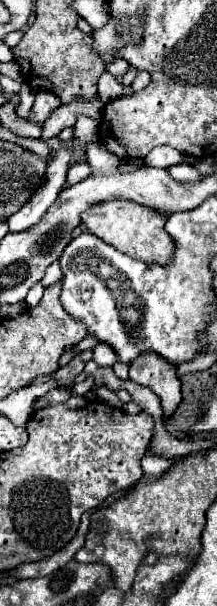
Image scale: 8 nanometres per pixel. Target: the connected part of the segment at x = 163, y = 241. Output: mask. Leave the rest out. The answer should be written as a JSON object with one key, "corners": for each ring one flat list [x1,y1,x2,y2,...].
{"corners":[[107,201,101,205,95,205,93,209,87,209,81,215,81,223,89,229,89,233,97,235,105,243,113,245,121,253,143,261,145,265,169,265,173,261,175,253,175,241,171,235,163,229,166,217,157,213,151,207,139,205,135,201]]}

